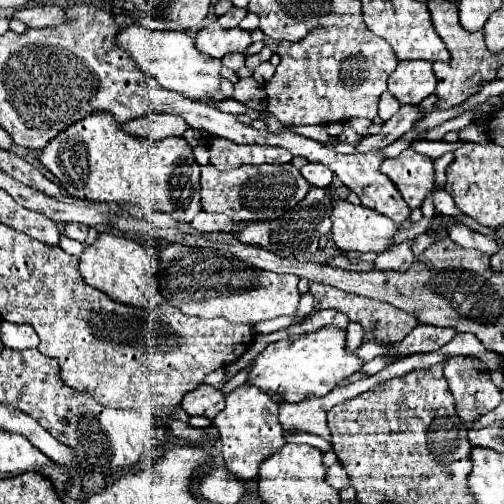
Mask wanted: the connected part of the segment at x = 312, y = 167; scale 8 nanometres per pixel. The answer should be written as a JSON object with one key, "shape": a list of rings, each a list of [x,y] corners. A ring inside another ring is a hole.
{"shape":[[[305,164],[301,168],[303,178],[317,188],[329,188],[331,180],[333,180],[333,172],[327,166],[317,166],[317,164]]]}

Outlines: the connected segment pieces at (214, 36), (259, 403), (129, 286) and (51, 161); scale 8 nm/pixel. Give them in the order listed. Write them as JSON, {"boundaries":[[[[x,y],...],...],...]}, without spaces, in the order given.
{"boundaries":[[[[213,24],[211,28],[203,28],[197,32],[195,44],[197,44],[197,50],[201,50],[203,54],[211,58],[223,58],[225,54],[231,54],[231,52],[247,52],[253,40],[251,40],[251,34],[241,28],[223,30],[217,24]]],[[[239,386],[235,392],[225,396],[225,410],[221,410],[213,424],[221,434],[225,468],[241,482],[255,480],[259,476],[259,464],[285,446],[283,428],[277,420],[279,406],[267,396],[261,394],[255,386]]],[[[99,234],[97,242],[93,246],[87,246],[85,252],[79,256],[79,270],[83,274],[85,284],[101,290],[113,302],[147,310],[157,308],[165,302],[159,292],[159,282],[155,276],[157,268],[159,268],[157,252],[149,252],[139,242],[119,238],[113,234]]],[[[91,114],[91,118],[85,118],[69,126],[41,150],[41,164],[59,180],[61,188],[65,188],[67,194],[75,198],[95,202],[115,202],[119,206],[137,206],[149,212],[167,212],[177,222],[191,222],[201,212],[199,202],[201,166],[195,162],[187,140],[171,136],[153,142],[147,138],[129,136],[109,114]]]]}

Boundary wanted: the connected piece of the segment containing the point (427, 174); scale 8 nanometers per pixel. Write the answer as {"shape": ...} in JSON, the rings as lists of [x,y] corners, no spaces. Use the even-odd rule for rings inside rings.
{"shape":[[[413,148],[403,150],[397,158],[383,160],[379,170],[397,186],[403,200],[411,208],[421,208],[435,184],[433,160],[429,156],[417,154]]]}

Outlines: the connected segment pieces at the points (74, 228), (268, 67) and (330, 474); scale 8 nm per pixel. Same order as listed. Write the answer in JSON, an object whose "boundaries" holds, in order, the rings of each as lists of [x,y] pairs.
{"boundaries":[[[[65,224],[65,236],[79,240],[79,242],[85,242],[87,230],[89,230],[89,226],[85,226],[85,224]]],[[[265,62],[265,64],[261,64],[261,66],[255,68],[253,78],[255,78],[259,84],[265,84],[265,82],[269,82],[269,78],[271,78],[273,72],[275,72],[275,66],[273,66],[271,62]]],[[[339,462],[333,464],[331,468],[327,468],[325,480],[327,480],[327,484],[333,486],[335,490],[341,490],[341,488],[347,488],[347,486],[349,486],[349,476],[345,474],[345,468],[343,468]]]]}

